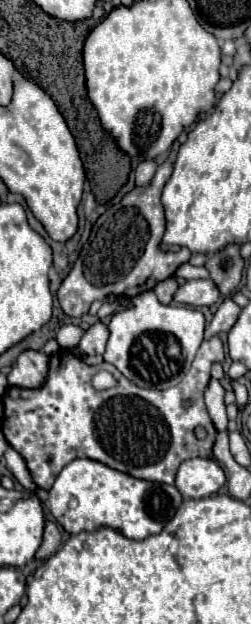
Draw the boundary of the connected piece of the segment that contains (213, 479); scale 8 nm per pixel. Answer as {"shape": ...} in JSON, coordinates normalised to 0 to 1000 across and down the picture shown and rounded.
{"shape":[[[757,734],[717,744],[701,760],[701,782],[733,798],[845,795],[892,772],[892,753],[845,734]]]}

